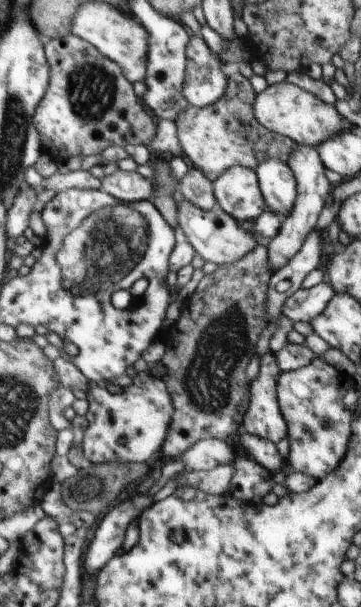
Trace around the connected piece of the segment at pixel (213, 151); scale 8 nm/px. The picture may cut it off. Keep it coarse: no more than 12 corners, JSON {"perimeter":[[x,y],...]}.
{"perimeter":[[236,71],[174,121],[182,156],[211,182],[232,166],[287,163],[298,145],[256,119]]}

